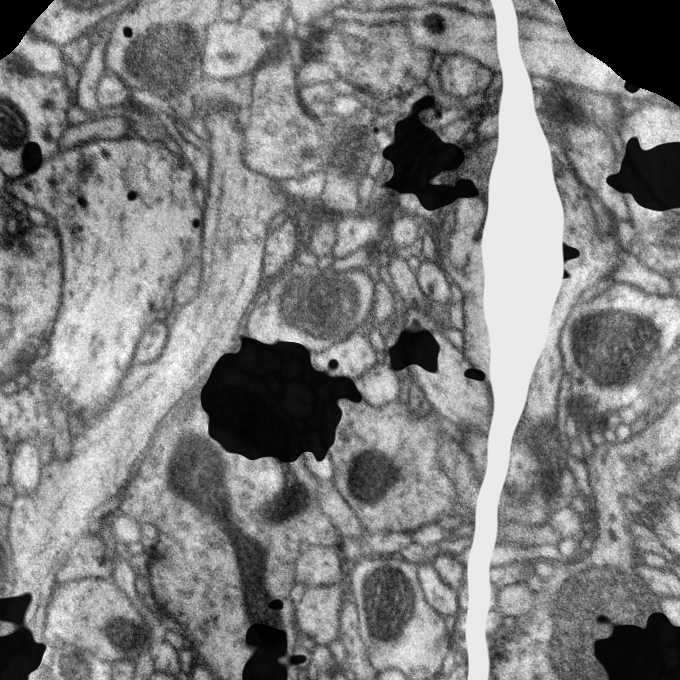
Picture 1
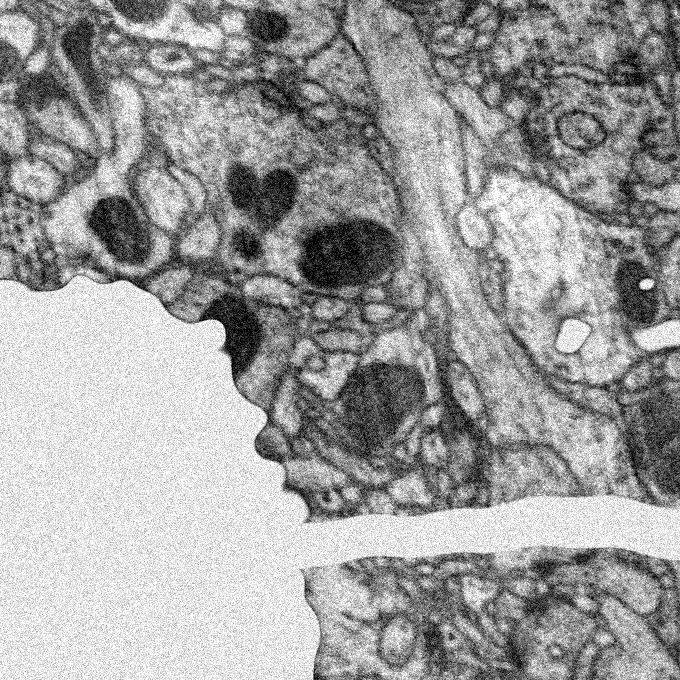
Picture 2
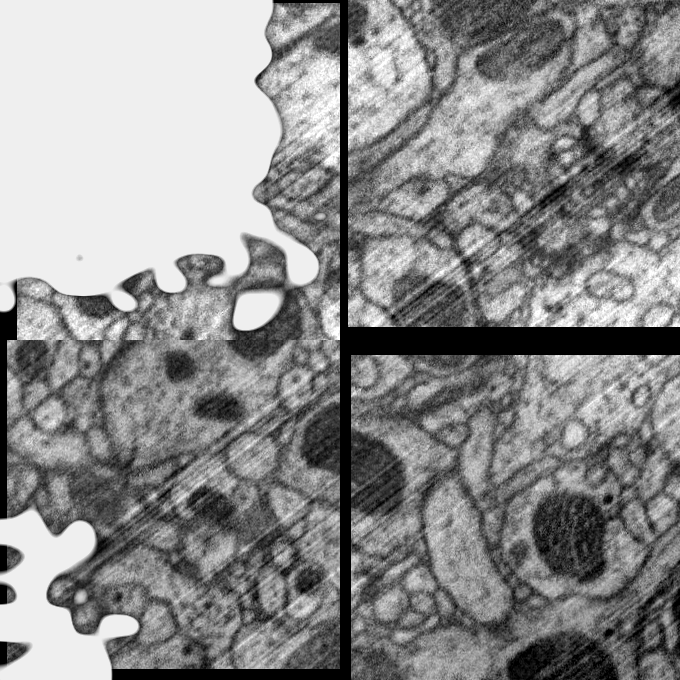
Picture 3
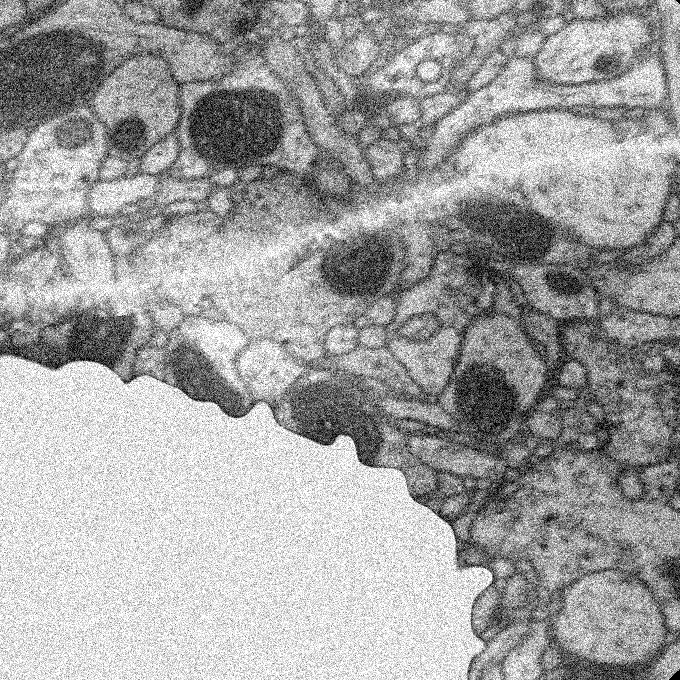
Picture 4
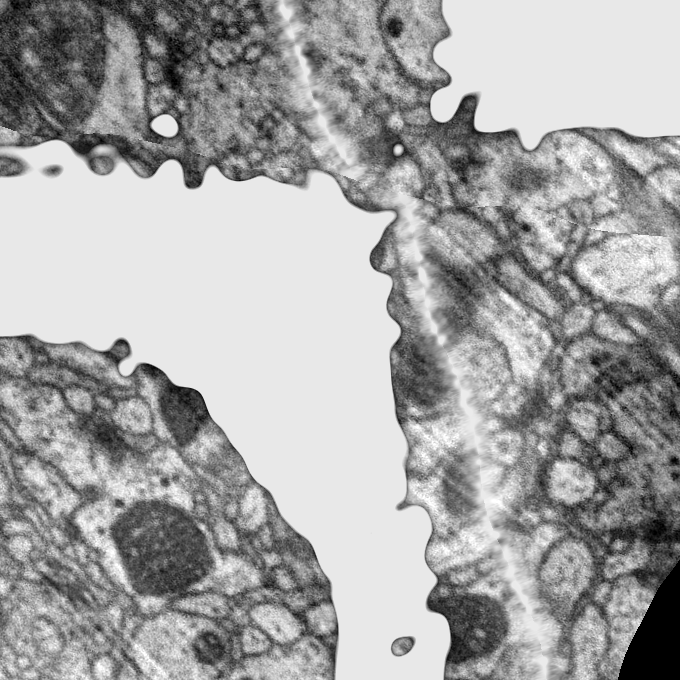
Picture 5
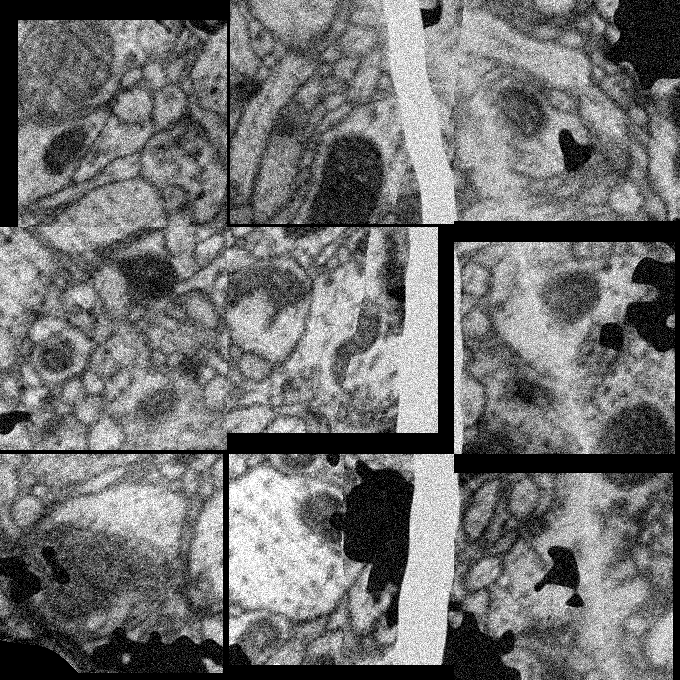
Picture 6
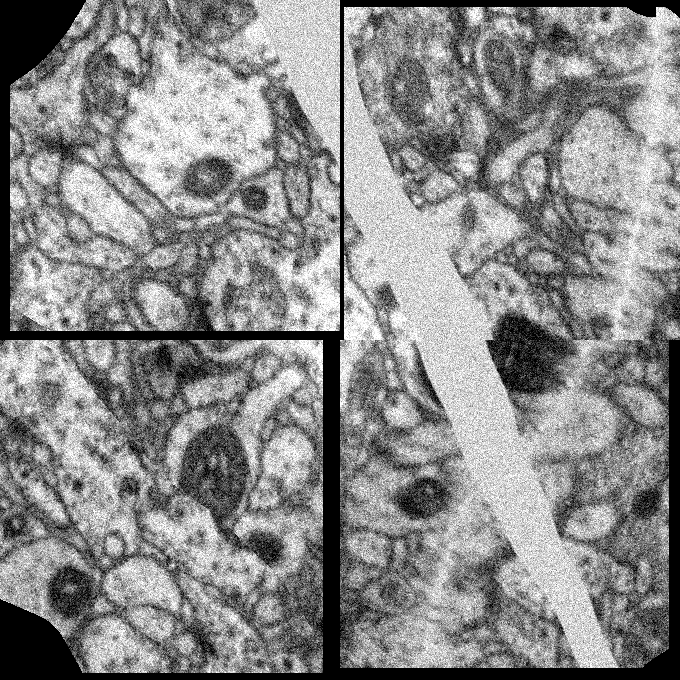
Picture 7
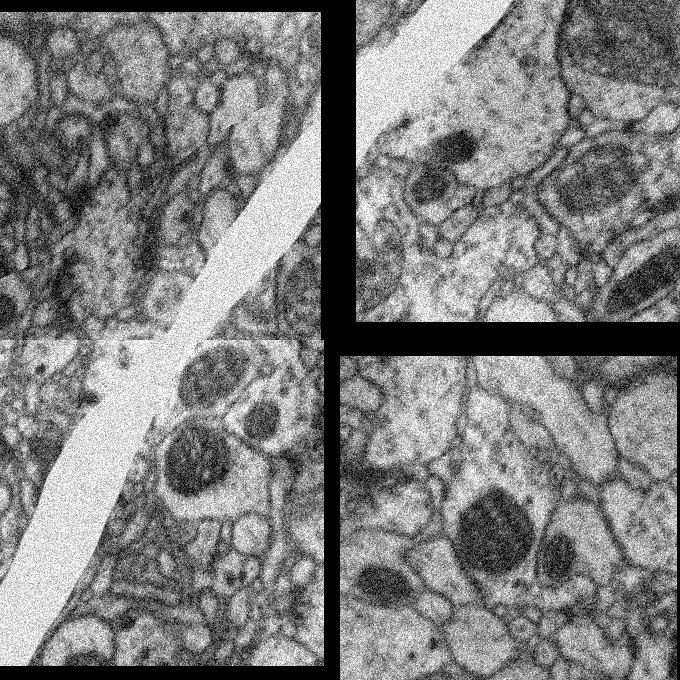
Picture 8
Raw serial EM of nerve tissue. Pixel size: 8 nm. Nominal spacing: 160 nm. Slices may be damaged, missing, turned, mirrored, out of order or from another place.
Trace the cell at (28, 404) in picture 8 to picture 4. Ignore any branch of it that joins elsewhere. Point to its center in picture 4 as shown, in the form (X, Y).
(106, 198)

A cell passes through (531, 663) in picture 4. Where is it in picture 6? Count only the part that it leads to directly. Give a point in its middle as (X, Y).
(134, 104)

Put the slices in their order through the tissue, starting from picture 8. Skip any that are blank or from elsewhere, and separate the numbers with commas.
8, 7, 6, 5, 4, 3, 2, 1

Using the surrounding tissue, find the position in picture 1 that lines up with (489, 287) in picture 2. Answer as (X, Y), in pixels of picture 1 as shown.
(187, 291)

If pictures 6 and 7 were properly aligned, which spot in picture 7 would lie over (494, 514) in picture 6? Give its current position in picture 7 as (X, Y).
(127, 294)

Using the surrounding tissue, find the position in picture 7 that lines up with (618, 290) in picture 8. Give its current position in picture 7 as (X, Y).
(498, 142)

